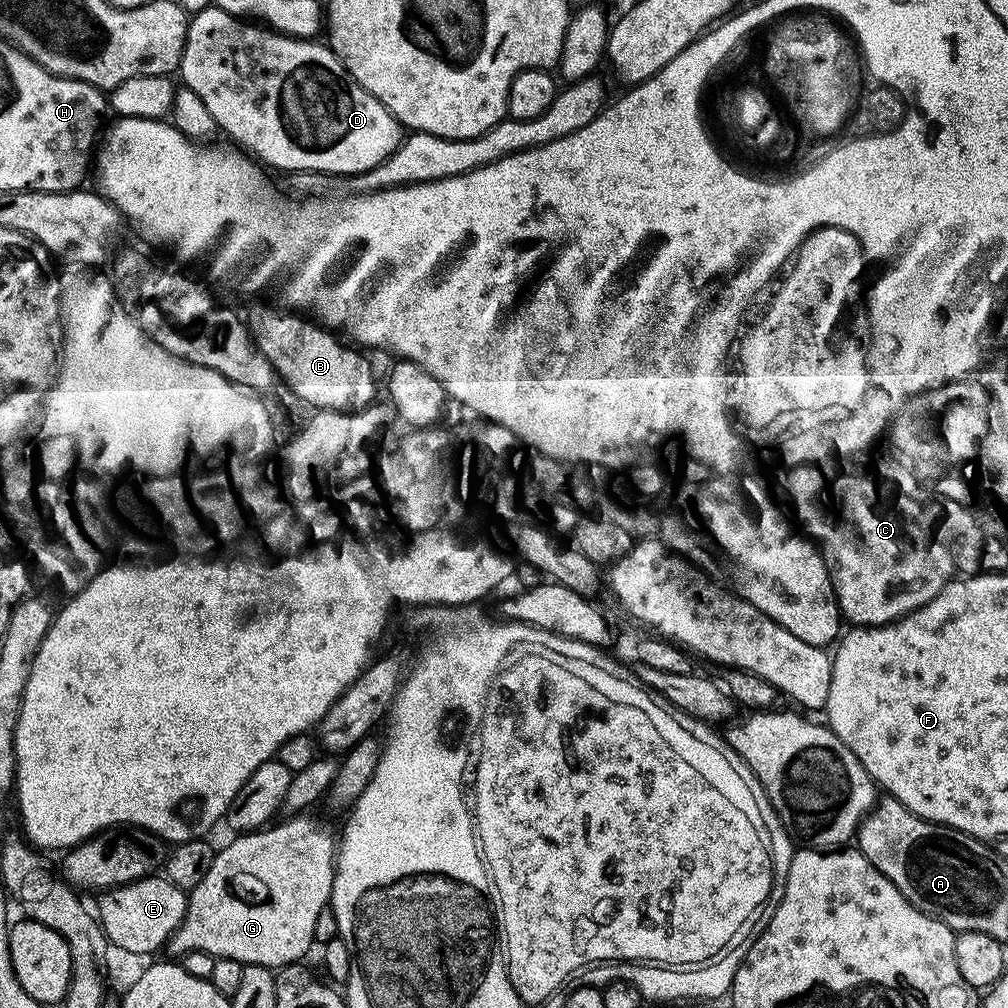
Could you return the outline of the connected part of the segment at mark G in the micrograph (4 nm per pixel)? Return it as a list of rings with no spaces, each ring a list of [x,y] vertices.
[[[301,814],[281,819],[271,826],[237,835],[235,838],[232,838],[236,840],[230,841],[224,849],[221,847],[217,851],[206,878],[202,878],[202,882],[198,882],[198,886],[194,886],[194,890],[187,893],[188,909],[184,915],[183,922],[178,926],[178,930],[172,935],[171,940],[168,941],[166,945],[167,951],[172,951],[176,955],[173,957],[176,958],[182,958],[187,952],[205,952],[217,958],[229,956],[231,960],[236,960],[243,965],[261,964],[273,970],[279,970],[286,964],[303,961],[309,946],[314,941],[314,922],[318,922],[318,914],[322,914],[322,910],[329,907],[332,898],[332,883],[336,873],[336,853],[338,851],[338,844],[334,836],[332,840],[331,834],[324,829],[323,822],[315,820],[310,815]]]

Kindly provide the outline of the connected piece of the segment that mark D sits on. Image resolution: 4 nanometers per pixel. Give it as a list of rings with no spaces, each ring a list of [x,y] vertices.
[[[215,6],[203,8],[202,11],[195,13],[189,19],[188,33],[186,34],[186,42],[182,50],[178,76],[184,79],[181,80],[183,87],[194,90],[194,94],[198,94],[198,98],[202,98],[203,104],[206,105],[206,110],[210,110],[210,118],[214,118],[217,129],[221,133],[224,131],[229,136],[227,139],[233,145],[239,146],[243,151],[251,154],[261,165],[267,166],[269,169],[271,169],[270,167],[281,168],[285,174],[322,172],[333,178],[356,176],[360,172],[370,170],[382,163],[399,146],[402,139],[402,125],[400,121],[395,120],[390,114],[390,110],[386,110],[386,106],[382,106],[382,102],[378,102],[378,98],[374,98],[366,90],[362,90],[362,86],[358,86],[358,82],[352,80],[348,71],[342,66],[340,59],[332,53],[327,43],[321,42],[316,38],[285,36],[283,32],[269,30],[256,22],[245,22],[241,17],[231,16],[226,10]]]

